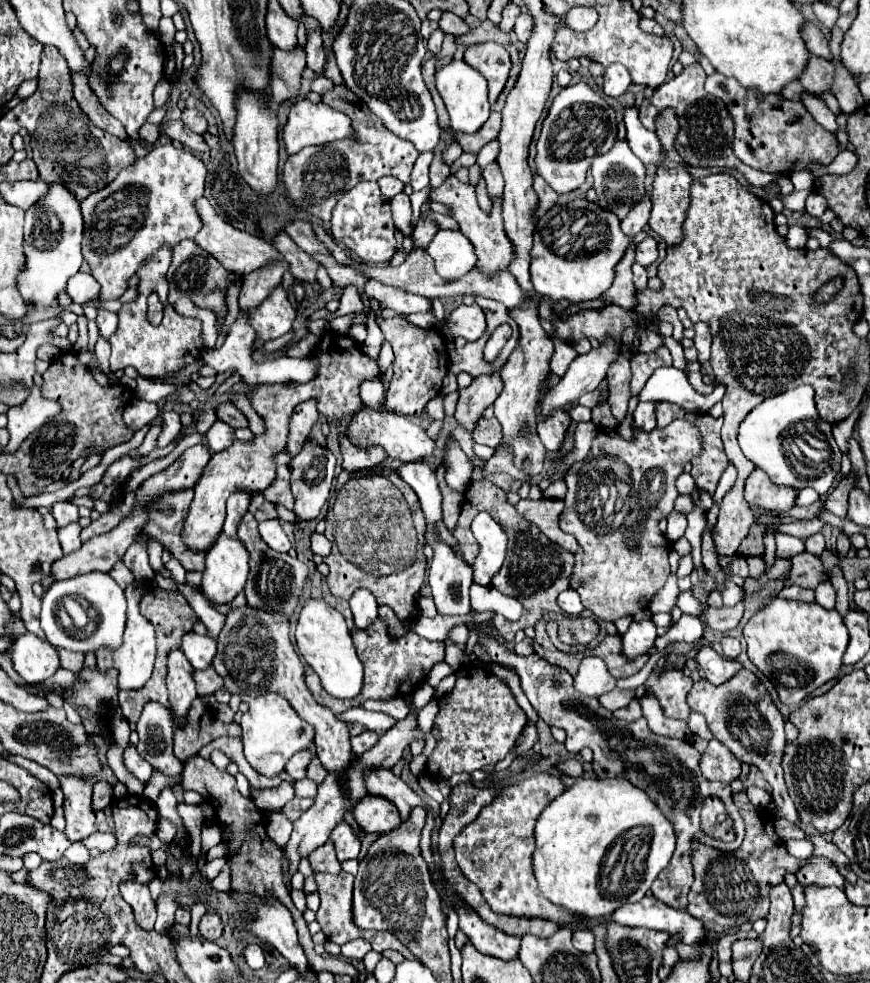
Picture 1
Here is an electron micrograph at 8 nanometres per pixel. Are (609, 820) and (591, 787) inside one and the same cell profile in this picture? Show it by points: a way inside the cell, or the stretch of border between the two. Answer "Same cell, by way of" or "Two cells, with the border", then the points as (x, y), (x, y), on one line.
Same cell, by way of (603, 804)

